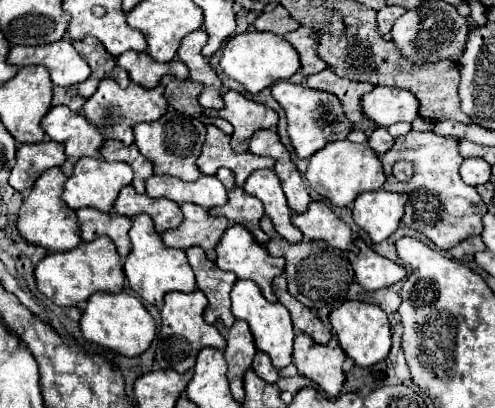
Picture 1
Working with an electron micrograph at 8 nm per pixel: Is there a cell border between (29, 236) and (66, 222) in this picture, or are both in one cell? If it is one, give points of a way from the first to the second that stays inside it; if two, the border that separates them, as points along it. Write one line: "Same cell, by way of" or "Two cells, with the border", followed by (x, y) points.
Same cell, by way of (53, 233)

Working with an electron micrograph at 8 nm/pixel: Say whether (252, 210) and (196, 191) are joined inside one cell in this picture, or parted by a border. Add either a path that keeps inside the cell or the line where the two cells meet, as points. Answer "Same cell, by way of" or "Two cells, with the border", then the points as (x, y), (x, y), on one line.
Two cells, with the border (208, 211), (212, 208), (223, 206), (228, 201), (228, 193), (226, 187), (222, 184), (221, 180), (218, 180), (218, 177), (215, 175)

